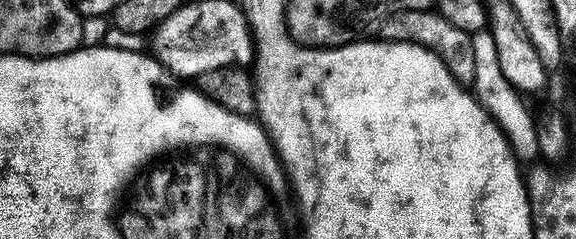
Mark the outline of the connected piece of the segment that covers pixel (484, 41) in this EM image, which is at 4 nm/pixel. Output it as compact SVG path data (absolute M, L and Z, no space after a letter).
M490 31L474 33L471 37L475 47L475 61L477 62L475 92L477 99L487 113L495 120L495 125L503 132L504 138L509 142L511 151L515 153L520 161L526 162L534 156L540 155L537 146L537 130L535 129L535 116L527 109L527 104L519 89L510 84L501 70L501 62L497 58L495 42Z

